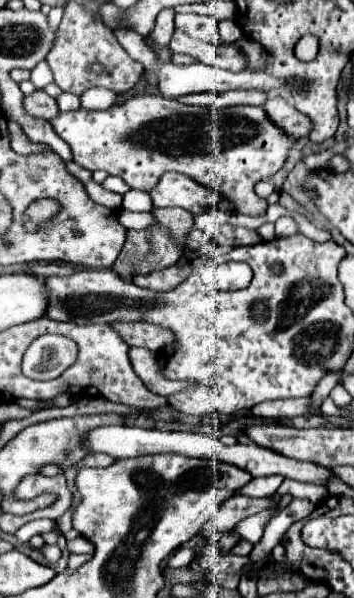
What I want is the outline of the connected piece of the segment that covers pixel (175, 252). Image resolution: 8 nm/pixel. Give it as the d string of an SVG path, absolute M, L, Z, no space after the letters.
M159 225L145 231L127 231L127 241L111 271L117 277L133 279L135 275L149 275L175 265L181 255L183 247L175 245Z

